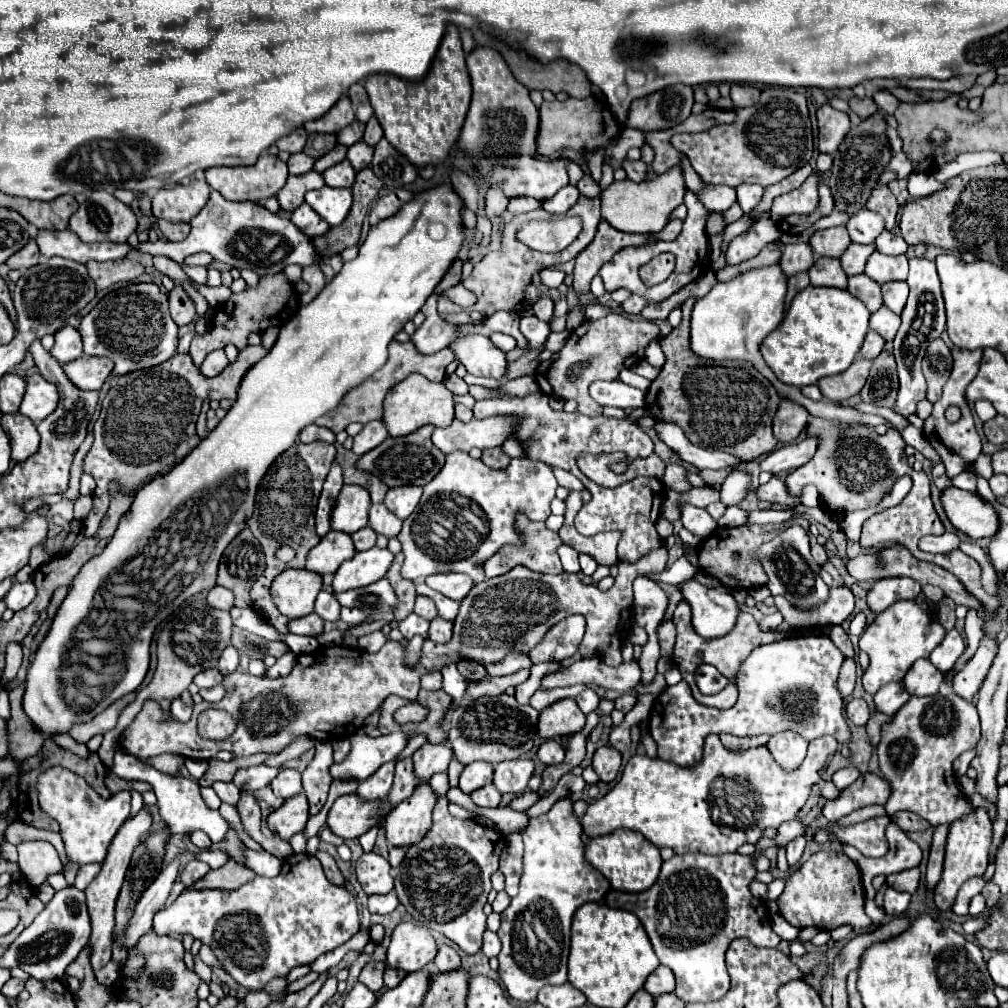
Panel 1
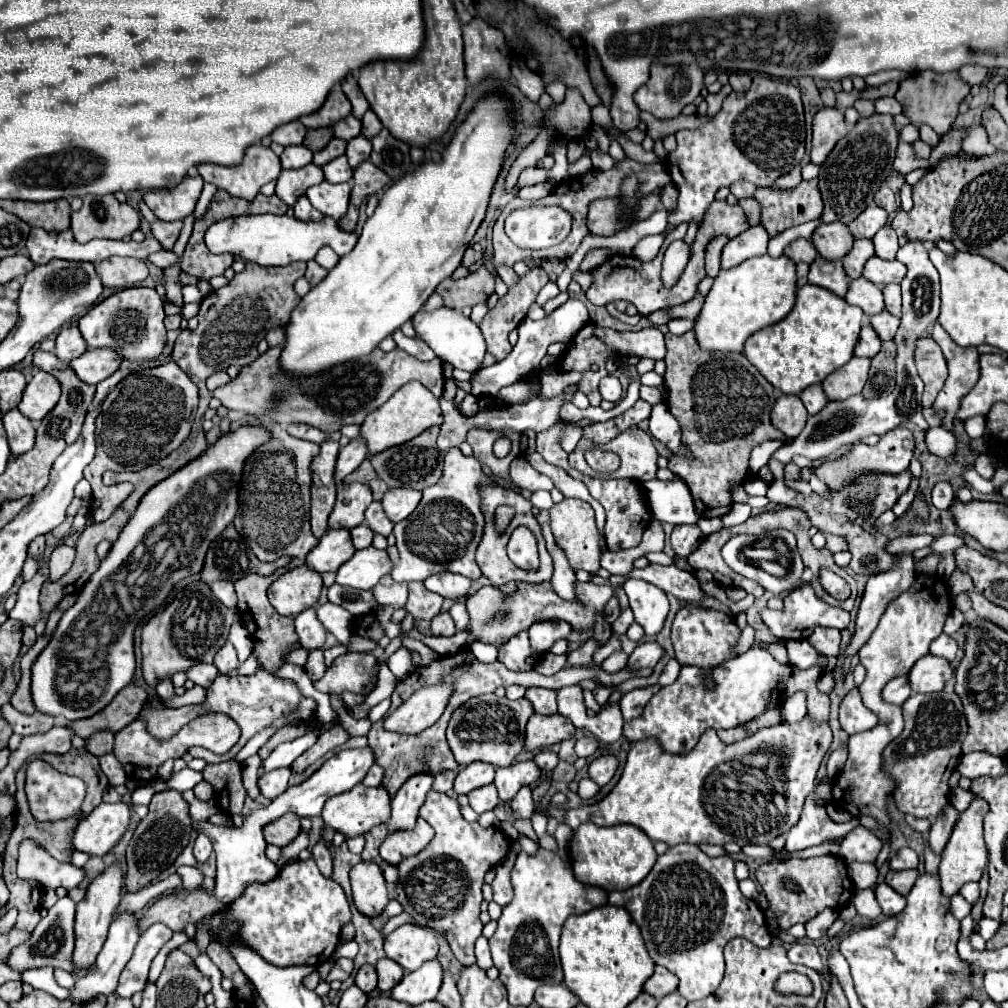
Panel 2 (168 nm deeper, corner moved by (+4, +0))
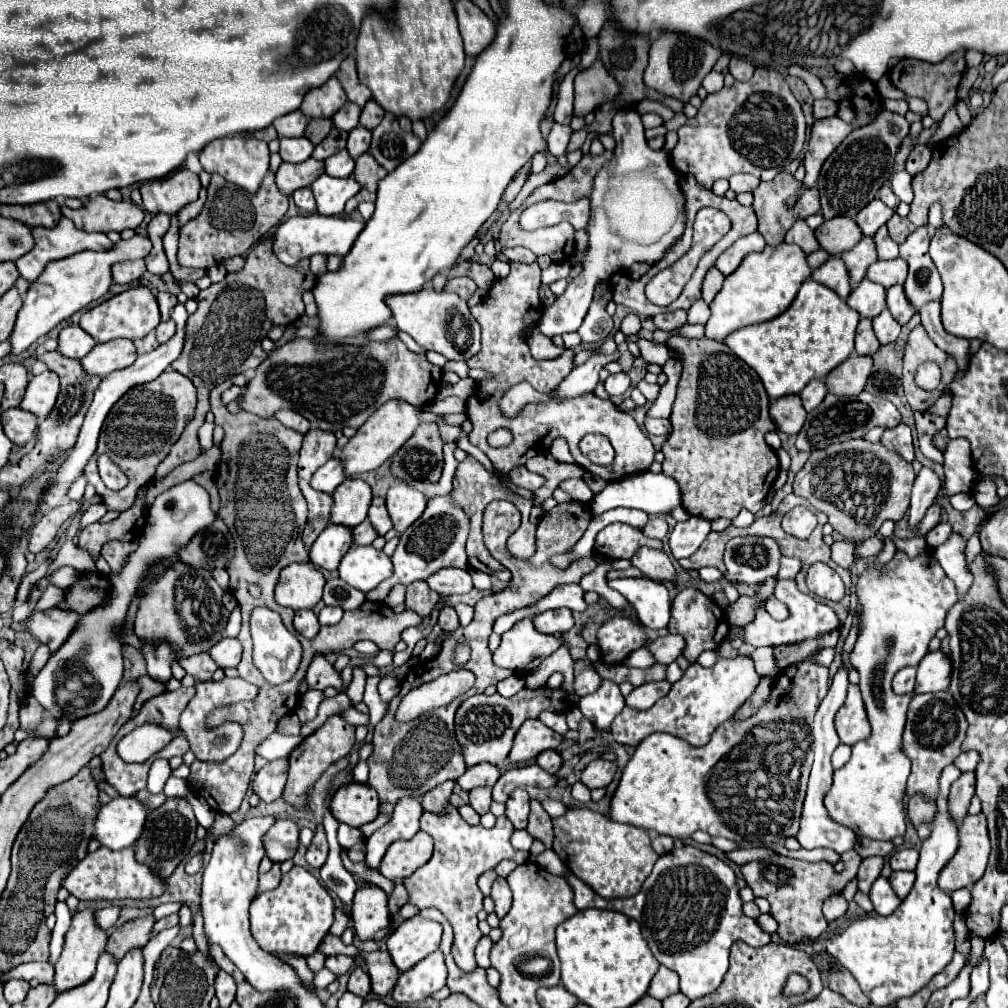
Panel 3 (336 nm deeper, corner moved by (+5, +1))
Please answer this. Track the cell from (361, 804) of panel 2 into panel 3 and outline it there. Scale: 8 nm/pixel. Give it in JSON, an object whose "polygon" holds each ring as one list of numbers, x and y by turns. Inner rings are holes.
{"polygon":[[349,782,331,798,331,814,353,828,373,822,379,814,379,798,367,784]]}

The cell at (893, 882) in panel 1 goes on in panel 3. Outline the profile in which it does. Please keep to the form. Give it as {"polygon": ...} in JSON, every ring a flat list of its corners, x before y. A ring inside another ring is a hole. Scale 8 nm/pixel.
{"polygon":[[893,872,889,876,889,882,891,882,893,890,897,892,897,896,903,900,911,892,911,888,913,888,915,872]]}

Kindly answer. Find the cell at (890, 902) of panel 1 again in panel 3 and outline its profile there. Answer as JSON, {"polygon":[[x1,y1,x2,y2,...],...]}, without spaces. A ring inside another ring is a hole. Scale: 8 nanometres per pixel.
{"polygon":[[879,876,879,878,873,882,873,886,871,886,871,890,869,890,869,898,871,898,873,906,875,906,875,912,881,914,881,916,893,914,893,912,897,910,897,906,901,904,901,900,899,900,899,896,893,892,889,880,883,878,883,876]]}

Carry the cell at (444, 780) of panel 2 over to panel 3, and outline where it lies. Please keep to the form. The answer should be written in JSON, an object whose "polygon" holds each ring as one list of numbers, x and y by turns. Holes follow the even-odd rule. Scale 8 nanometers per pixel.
{"polygon":[[449,780,449,782,439,784,437,788,429,790,429,792,421,798,423,810,433,812,433,814,445,814,445,812,447,812,449,798,451,798,451,792,453,792,453,786,455,786,455,782]]}

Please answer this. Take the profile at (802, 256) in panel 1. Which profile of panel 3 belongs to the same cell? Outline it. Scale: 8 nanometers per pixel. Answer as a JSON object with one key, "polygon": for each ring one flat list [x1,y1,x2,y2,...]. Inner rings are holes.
{"polygon":[[797,220,797,222,793,224,793,228,791,228,791,230,787,232,787,236,785,236,785,242,801,246,805,254,811,254,811,252,819,250,819,242,817,242,817,238,815,238,815,232,807,226,805,220]]}

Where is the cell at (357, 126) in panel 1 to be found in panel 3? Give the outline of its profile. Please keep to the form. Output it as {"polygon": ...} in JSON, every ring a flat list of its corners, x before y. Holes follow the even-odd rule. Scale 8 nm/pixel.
{"polygon":[[345,104,337,114,333,114,333,124,339,130,351,132,355,126,359,126,359,116,361,116,361,108,357,108,357,104]]}

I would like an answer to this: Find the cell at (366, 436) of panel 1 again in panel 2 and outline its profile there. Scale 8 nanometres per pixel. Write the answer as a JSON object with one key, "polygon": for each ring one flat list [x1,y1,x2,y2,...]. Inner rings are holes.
{"polygon":[[364,437,352,439,346,447,340,449,338,453,338,463,336,463,336,483,340,483,348,473,352,473,364,459,366,459,366,441]]}

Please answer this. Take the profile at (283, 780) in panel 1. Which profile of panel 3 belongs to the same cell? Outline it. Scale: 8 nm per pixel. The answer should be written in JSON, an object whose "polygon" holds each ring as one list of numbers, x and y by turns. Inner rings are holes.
{"polygon":[[279,758,279,760,267,762,259,772,255,772,253,792,263,802,273,802,281,798,285,782,287,782,287,760]]}

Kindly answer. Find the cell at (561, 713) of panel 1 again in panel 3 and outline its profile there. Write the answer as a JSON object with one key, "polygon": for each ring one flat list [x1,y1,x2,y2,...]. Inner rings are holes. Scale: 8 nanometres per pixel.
{"polygon":[[525,720,525,724,517,730,513,740,513,748,509,754,511,764,525,764,533,760,543,750,555,750,561,744,563,736,551,732,541,720]]}

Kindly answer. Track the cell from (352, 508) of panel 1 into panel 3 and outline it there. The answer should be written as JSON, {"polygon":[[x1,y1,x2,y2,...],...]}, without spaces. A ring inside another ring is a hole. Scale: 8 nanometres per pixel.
{"polygon":[[347,478,333,492,333,510,331,522,355,528,367,518,367,510,371,504,371,488,367,482,357,478]]}

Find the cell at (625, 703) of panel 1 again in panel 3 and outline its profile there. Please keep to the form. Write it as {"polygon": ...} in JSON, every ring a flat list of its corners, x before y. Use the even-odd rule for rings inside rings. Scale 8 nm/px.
{"polygon":[[663,680,663,682,649,682,649,684,643,684,639,688,635,688,627,698,625,698,625,704,629,708,635,708,635,710,647,710,651,708,659,698,663,698,667,692,671,690,671,682]]}

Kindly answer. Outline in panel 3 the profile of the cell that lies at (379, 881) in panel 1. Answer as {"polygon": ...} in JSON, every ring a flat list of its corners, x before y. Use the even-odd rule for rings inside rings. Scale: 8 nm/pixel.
{"polygon":[[359,886,353,902,355,936,359,940,381,940,389,934,391,914,387,894,377,886]]}

